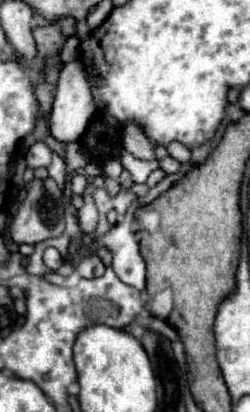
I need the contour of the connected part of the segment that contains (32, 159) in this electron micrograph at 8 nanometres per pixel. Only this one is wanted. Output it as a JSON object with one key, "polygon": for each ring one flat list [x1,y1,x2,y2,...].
{"polygon":[[36,141,26,153,26,165,32,167,32,169,48,167,50,165,50,157,52,157,52,151,48,149,48,145,42,143,42,141]]}

